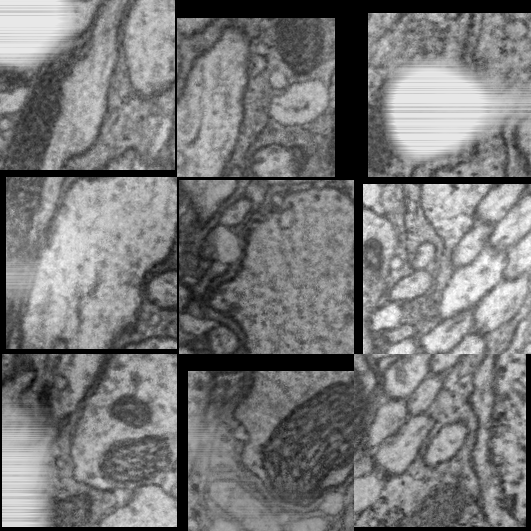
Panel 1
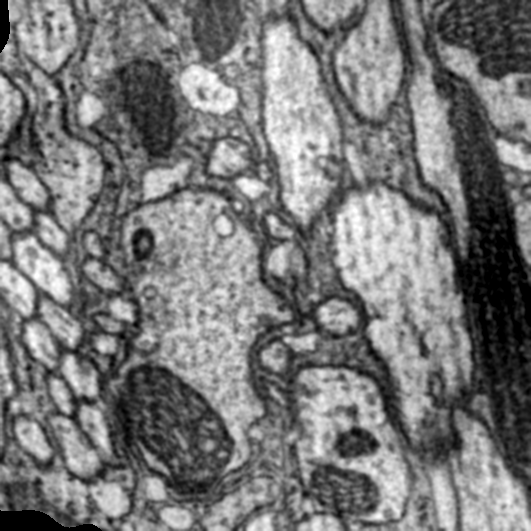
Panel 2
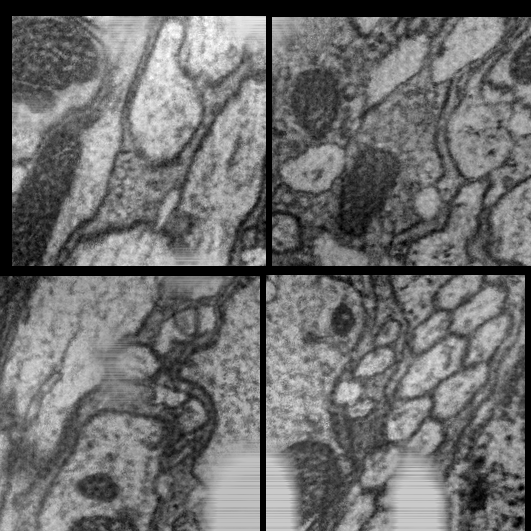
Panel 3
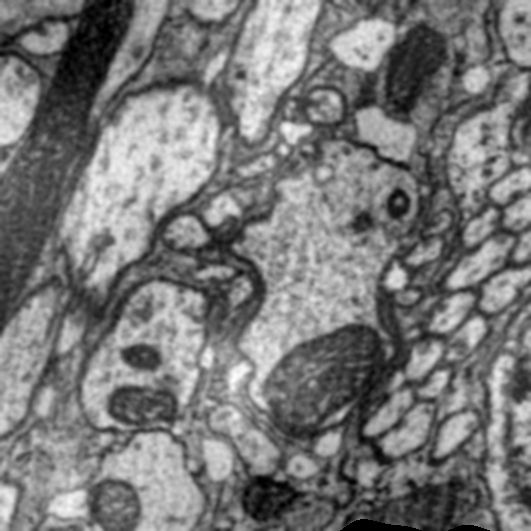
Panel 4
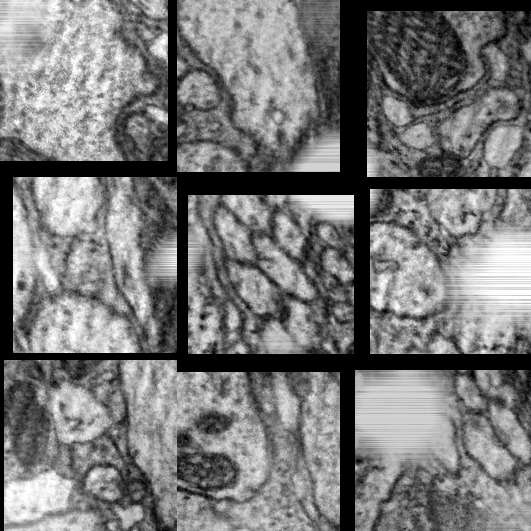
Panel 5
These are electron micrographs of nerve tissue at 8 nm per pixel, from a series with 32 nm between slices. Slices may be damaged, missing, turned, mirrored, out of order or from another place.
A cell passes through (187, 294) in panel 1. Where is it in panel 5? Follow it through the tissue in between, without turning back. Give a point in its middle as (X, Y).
(198, 89)

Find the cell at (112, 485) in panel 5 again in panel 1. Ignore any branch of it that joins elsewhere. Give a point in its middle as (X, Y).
(275, 165)

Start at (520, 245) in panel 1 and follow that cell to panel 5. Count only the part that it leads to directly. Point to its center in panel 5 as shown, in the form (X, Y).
(237, 243)

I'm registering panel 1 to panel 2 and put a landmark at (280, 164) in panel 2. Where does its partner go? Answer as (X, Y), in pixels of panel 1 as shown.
(217, 166)

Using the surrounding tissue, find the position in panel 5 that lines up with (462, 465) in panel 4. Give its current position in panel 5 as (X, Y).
(423, 463)

